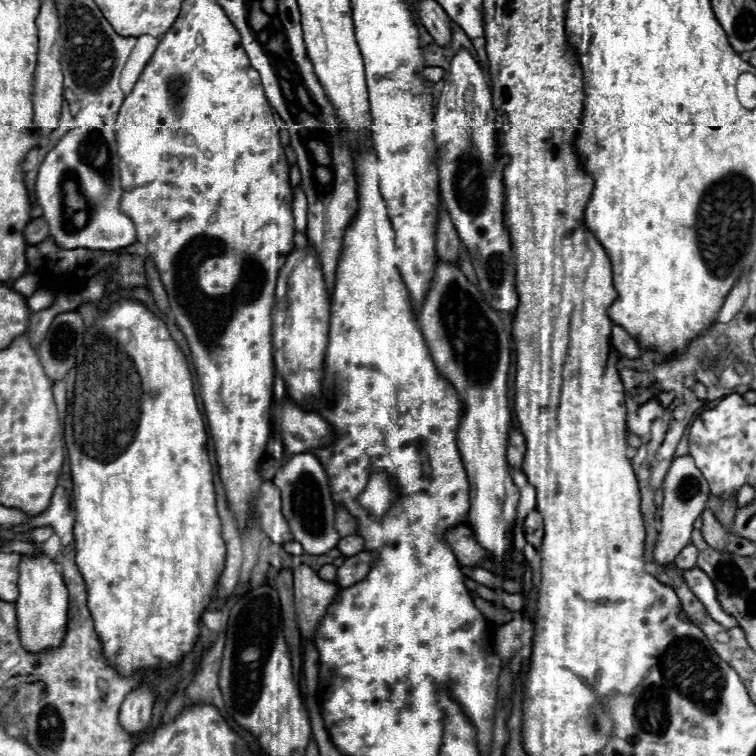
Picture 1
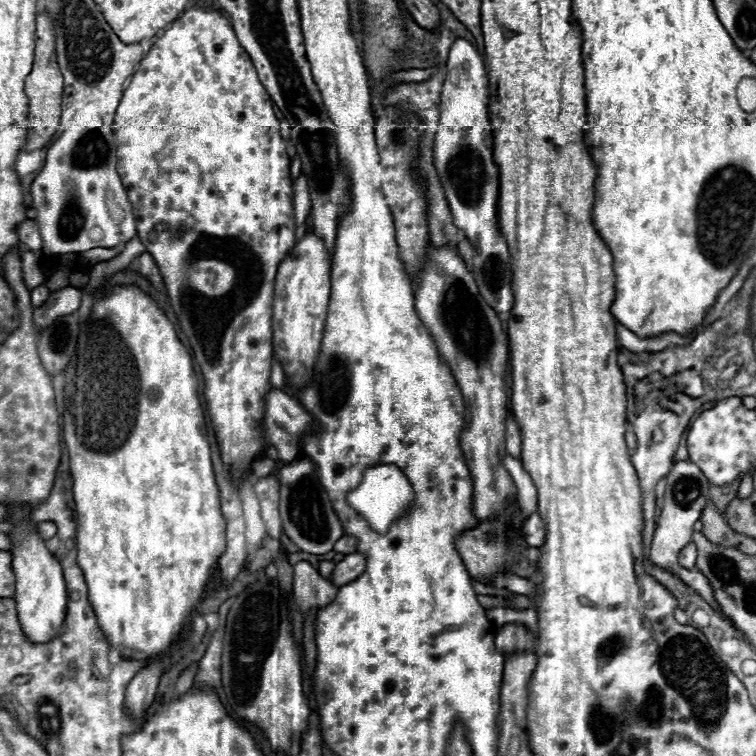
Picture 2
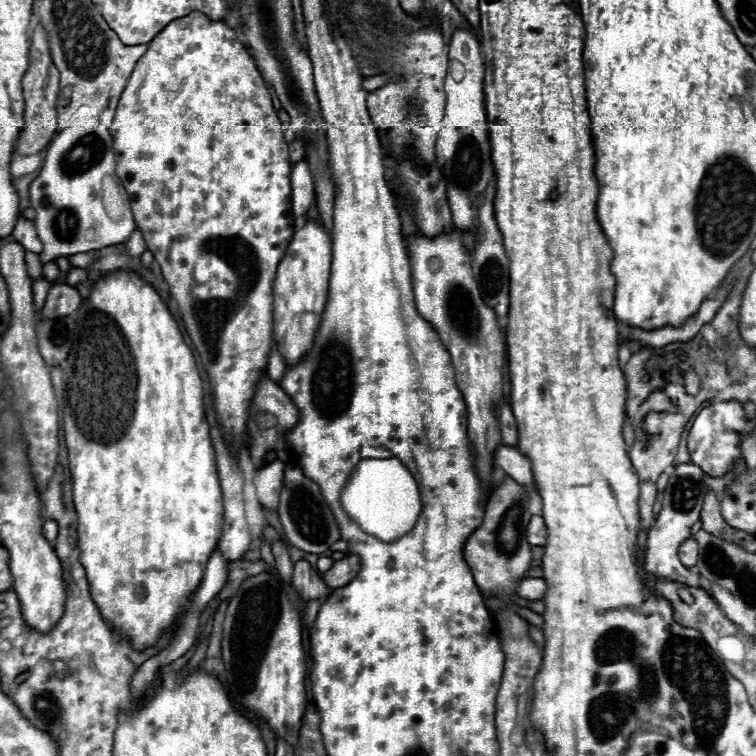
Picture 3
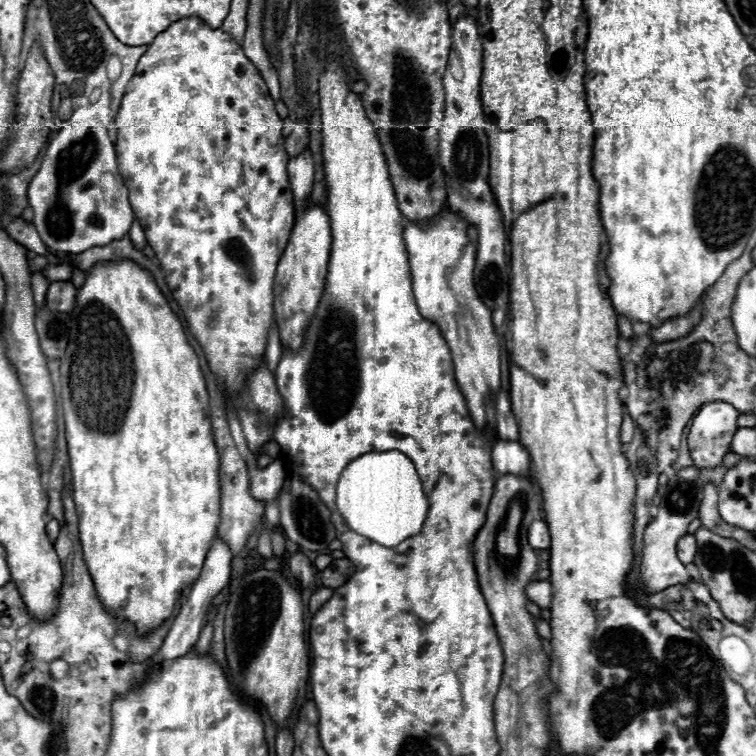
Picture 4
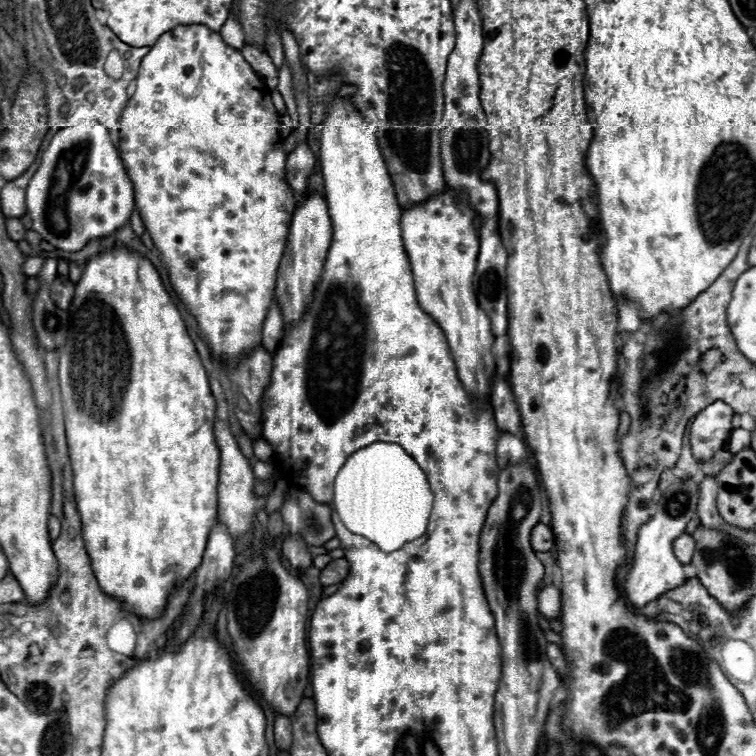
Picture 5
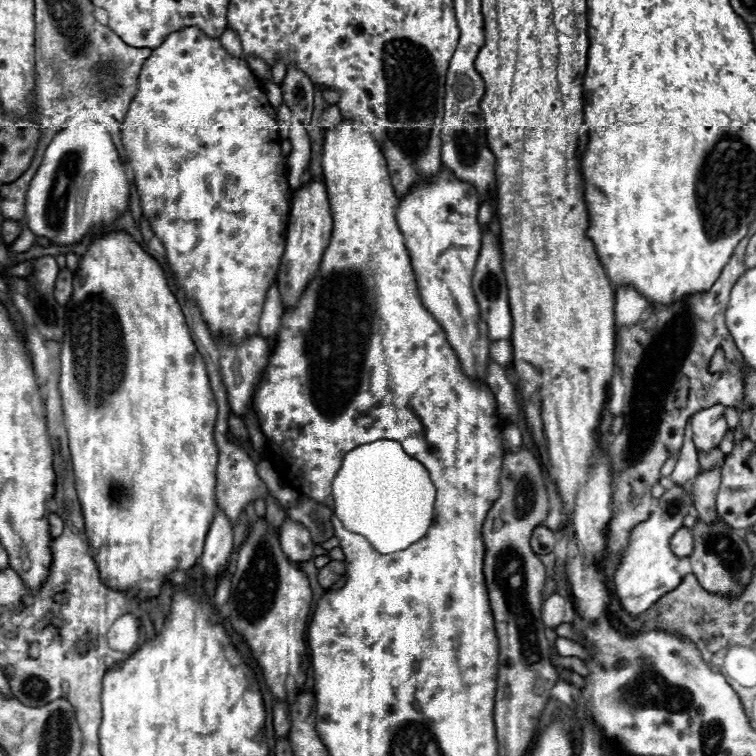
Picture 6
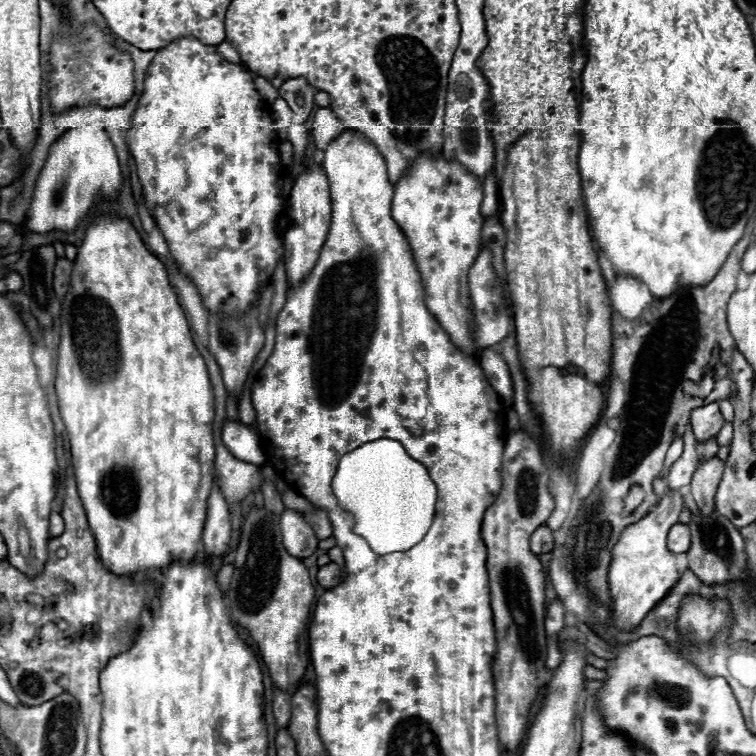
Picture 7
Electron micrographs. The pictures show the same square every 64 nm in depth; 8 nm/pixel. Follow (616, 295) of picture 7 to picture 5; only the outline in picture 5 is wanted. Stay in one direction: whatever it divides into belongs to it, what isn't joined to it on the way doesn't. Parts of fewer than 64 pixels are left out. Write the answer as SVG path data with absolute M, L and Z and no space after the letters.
M620 302L618 304L618 330L620 332L636 332L640 328L640 316L636 304Z

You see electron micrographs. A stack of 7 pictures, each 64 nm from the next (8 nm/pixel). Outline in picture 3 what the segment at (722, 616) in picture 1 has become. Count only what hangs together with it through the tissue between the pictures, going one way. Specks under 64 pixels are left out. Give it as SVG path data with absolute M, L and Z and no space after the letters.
M678 464L674 474L668 480L666 490L664 490L662 510L658 512L656 522L654 522L654 526L650 528L650 534L648 534L648 548L646 548L646 562L644 562L646 572L656 574L658 578L668 578L668 580L674 580L674 582L682 582L686 586L696 586L696 588L706 586L702 576L692 574L678 560L678 548L682 546L684 540L688 540L692 536L690 526L700 518L700 510L702 510L706 494L708 494L708 486L704 482L704 472L696 464Z

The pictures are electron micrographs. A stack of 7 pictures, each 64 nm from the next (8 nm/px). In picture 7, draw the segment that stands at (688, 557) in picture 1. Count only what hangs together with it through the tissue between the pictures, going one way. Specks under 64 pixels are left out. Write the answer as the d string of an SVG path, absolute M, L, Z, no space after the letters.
M676 524L668 534L668 548L674 554L682 554L682 552L690 550L690 544L692 544L690 528L686 524Z

